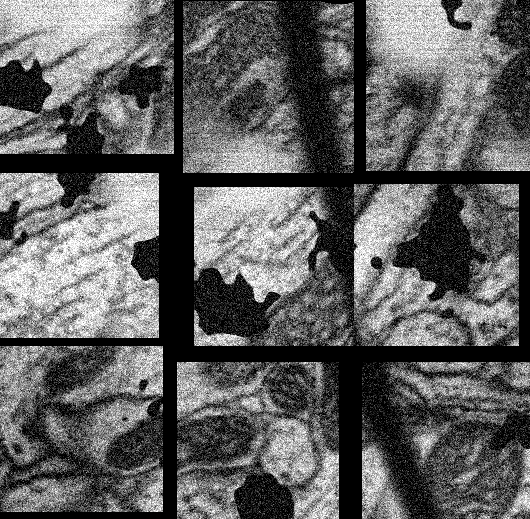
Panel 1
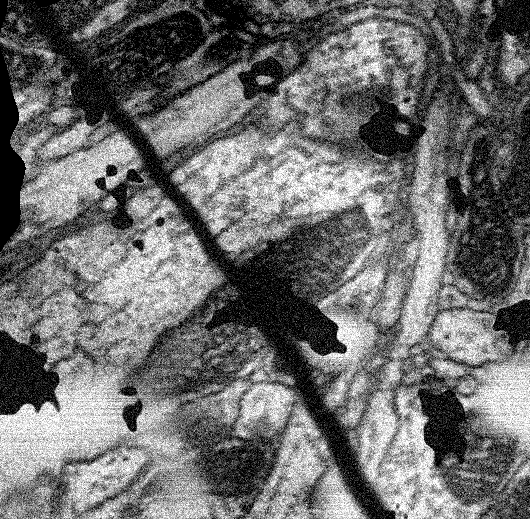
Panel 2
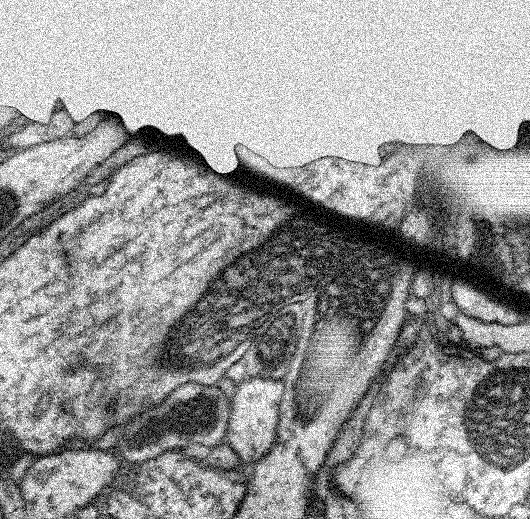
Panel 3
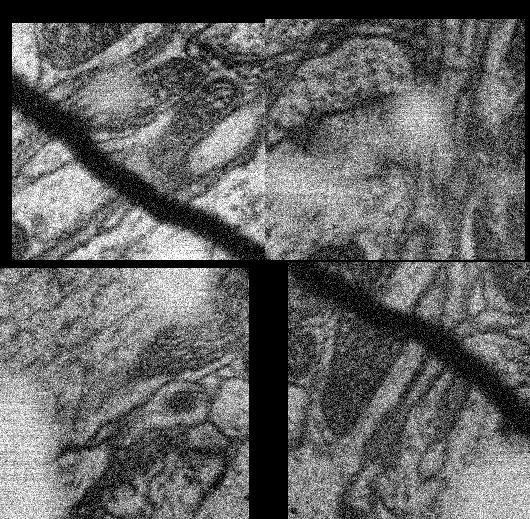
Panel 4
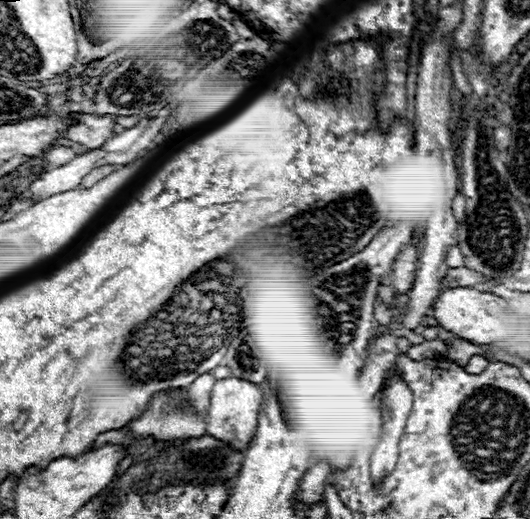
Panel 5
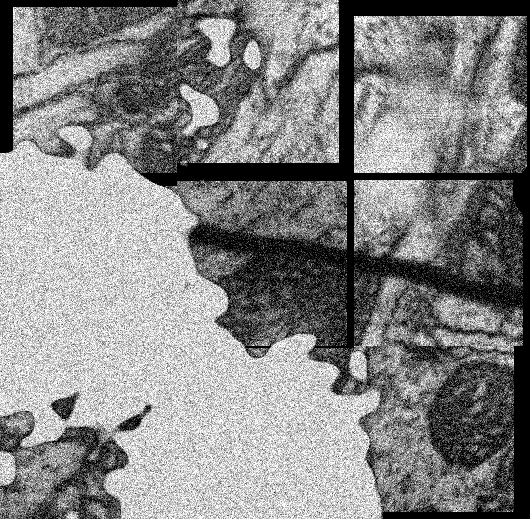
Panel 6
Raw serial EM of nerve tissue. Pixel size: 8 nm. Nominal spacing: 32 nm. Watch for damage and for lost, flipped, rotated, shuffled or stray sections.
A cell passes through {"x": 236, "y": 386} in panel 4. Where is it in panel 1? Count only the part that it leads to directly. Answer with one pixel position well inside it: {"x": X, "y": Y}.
{"x": 289, "y": 459}

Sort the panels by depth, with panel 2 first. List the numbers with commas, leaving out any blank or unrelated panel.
2, 5, 4, 3, 6, 1

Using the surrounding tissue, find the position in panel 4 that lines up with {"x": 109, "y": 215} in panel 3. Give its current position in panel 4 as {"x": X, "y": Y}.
{"x": 125, "y": 249}

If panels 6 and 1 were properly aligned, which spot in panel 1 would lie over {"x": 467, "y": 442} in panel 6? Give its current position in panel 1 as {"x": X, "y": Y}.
{"x": 462, "y": 509}

